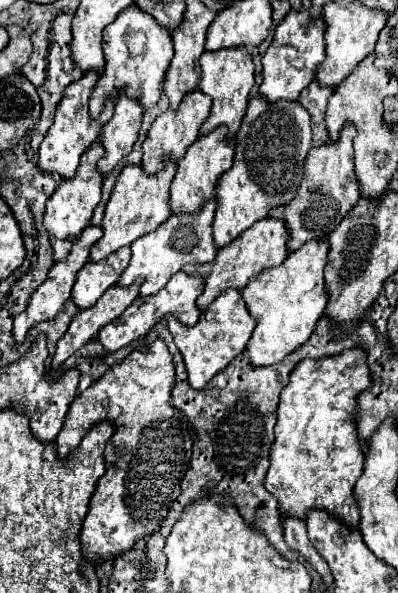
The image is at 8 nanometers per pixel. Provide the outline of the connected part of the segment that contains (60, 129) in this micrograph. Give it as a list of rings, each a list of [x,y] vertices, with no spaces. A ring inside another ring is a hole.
[[[85,72],[83,78],[71,82],[65,92],[63,92],[63,98],[57,106],[57,112],[55,112],[55,122],[53,126],[49,128],[45,140],[41,142],[41,148],[39,148],[39,168],[43,172],[51,172],[51,174],[59,174],[61,178],[71,178],[75,176],[75,170],[79,166],[79,158],[81,154],[91,146],[91,142],[95,142],[95,138],[99,138],[99,132],[103,128],[103,124],[111,118],[113,114],[113,98],[109,98],[103,106],[103,112],[99,114],[99,118],[91,118],[89,112],[87,112],[87,100],[91,96],[91,90],[97,82],[99,74],[97,72]],[[61,112],[67,112],[61,116]]]

